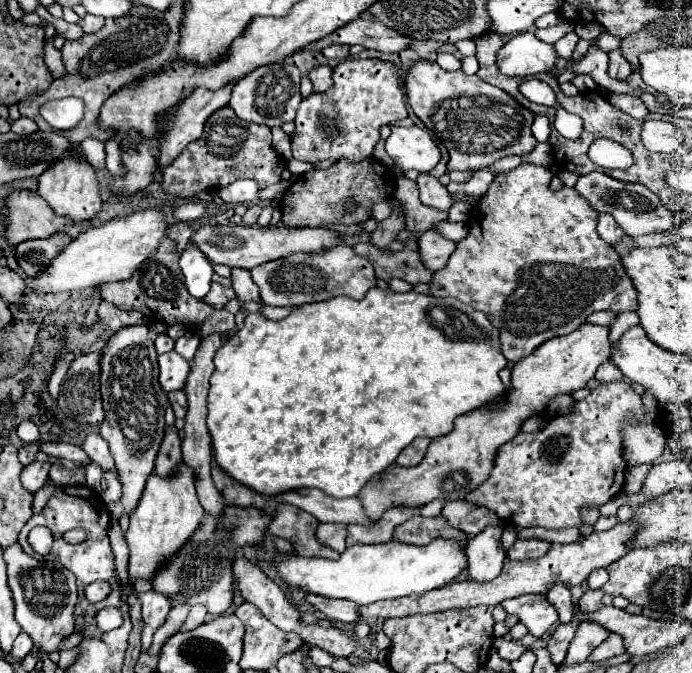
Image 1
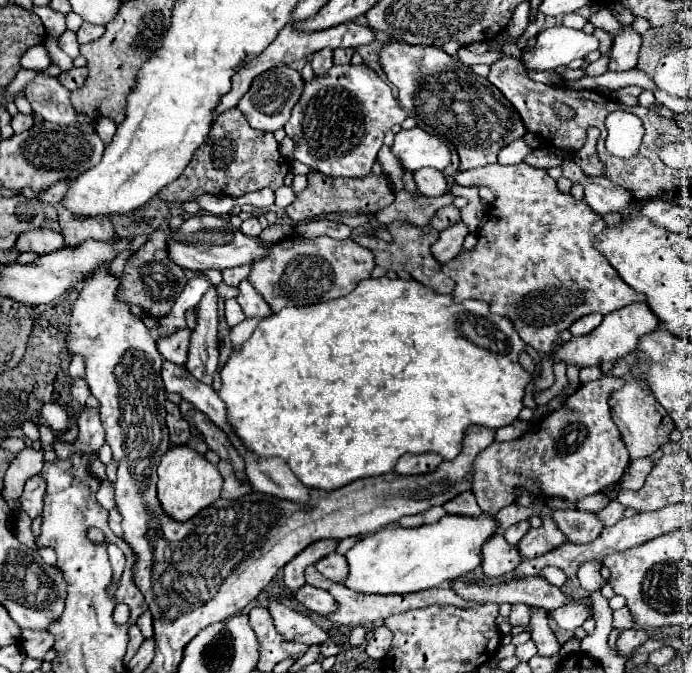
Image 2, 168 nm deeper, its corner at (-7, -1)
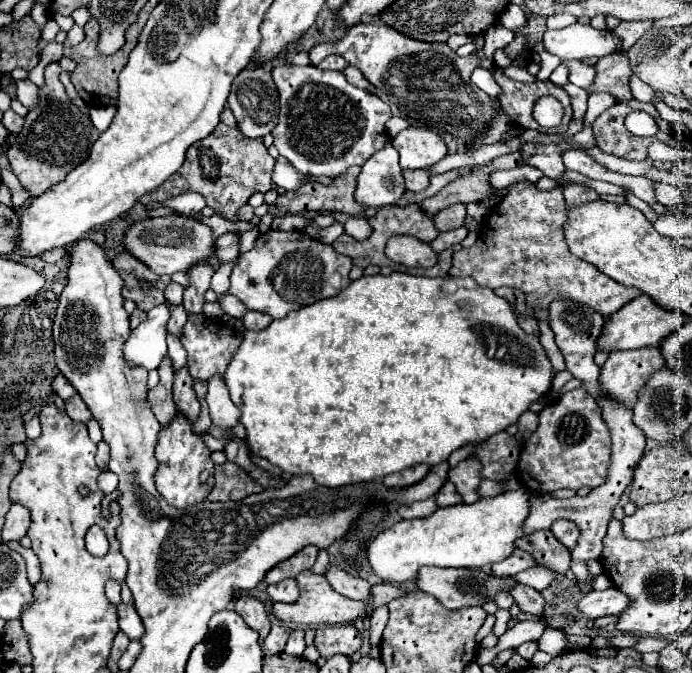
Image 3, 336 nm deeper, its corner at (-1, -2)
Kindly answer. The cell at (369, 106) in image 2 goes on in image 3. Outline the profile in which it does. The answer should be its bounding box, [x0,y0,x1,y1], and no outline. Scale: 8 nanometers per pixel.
[271,63,389,177]

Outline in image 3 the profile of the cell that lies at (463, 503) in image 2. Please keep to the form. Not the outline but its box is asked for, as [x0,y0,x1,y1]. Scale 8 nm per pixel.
[435,481,461,507]

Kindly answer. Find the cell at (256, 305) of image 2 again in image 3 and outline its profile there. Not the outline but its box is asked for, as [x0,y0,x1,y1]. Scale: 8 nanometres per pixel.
[243,311,273,331]

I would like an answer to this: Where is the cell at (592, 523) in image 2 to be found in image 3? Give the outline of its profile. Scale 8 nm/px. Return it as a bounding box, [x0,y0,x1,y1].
[551,519,579,551]

